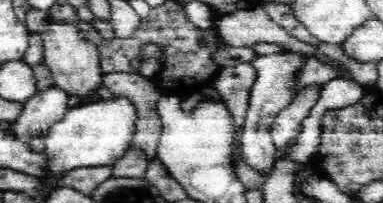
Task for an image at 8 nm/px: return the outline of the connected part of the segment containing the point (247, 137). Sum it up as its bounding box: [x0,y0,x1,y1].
[240,52,308,175]

